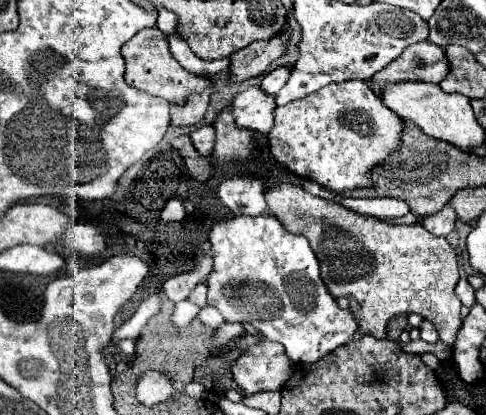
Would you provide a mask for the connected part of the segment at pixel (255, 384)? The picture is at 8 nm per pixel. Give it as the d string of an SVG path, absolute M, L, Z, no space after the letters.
M261 340L249 346L231 366L233 378L245 394L265 390L281 390L293 374L293 362L285 354L285 346Z

